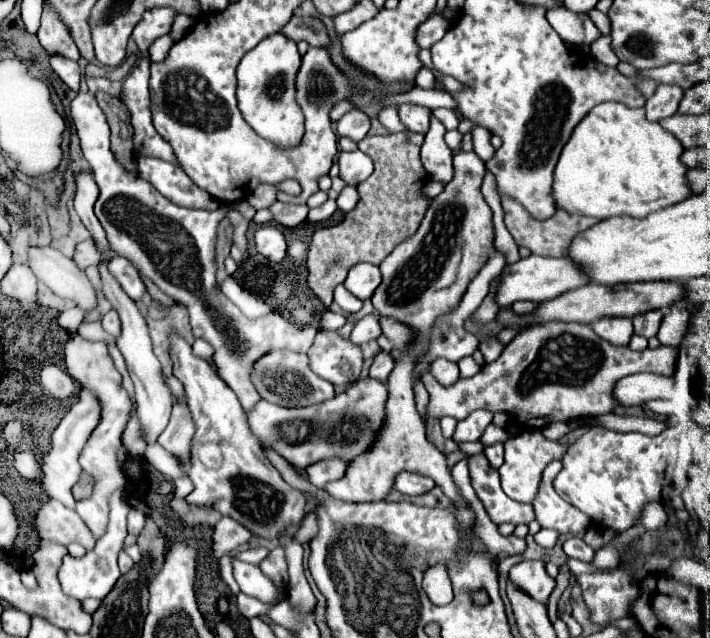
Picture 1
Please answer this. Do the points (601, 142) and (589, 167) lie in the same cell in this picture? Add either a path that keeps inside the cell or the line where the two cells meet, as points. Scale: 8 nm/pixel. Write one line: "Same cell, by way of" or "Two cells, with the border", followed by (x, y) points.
Same cell, by way of (587, 154)

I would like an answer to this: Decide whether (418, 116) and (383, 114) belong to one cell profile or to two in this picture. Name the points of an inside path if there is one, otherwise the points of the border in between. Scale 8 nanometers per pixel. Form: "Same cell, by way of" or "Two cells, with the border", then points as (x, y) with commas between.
Two cells, with the border (397, 106), (398, 117), (400, 118), (400, 121), (407, 127), (407, 130)

